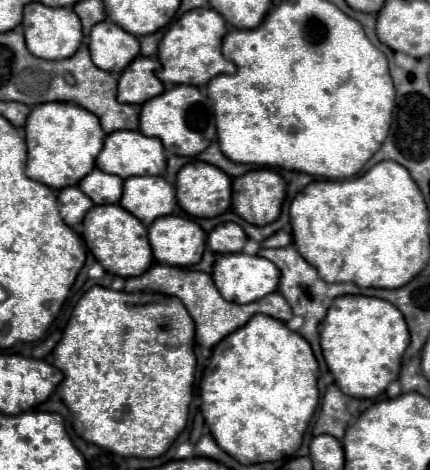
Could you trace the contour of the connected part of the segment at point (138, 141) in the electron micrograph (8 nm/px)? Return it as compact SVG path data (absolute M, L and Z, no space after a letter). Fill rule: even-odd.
M120 130L106 136L96 166L120 178L164 174L166 154L160 140L148 138L140 130Z

